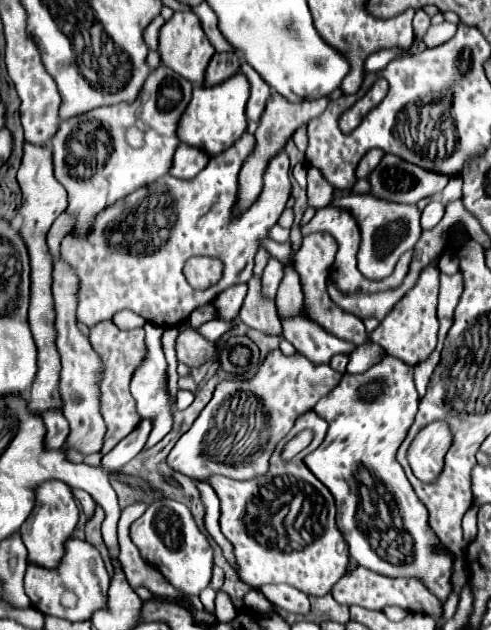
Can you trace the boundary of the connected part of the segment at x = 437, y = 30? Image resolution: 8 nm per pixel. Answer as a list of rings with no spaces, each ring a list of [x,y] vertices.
[[[447,21],[438,25],[431,25],[423,37],[423,43],[425,43],[426,47],[437,47],[437,45],[449,41],[456,31],[457,25]]]

